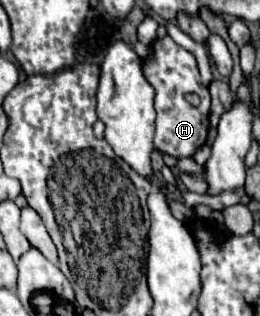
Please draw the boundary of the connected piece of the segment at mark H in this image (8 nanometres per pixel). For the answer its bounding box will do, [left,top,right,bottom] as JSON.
[143,35,209,157]

